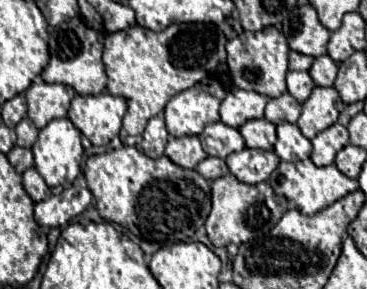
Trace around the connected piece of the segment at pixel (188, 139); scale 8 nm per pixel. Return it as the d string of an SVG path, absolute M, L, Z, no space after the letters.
M182 136L168 140L166 156L182 168L196 168L196 164L206 158L206 152L202 150L198 136Z

